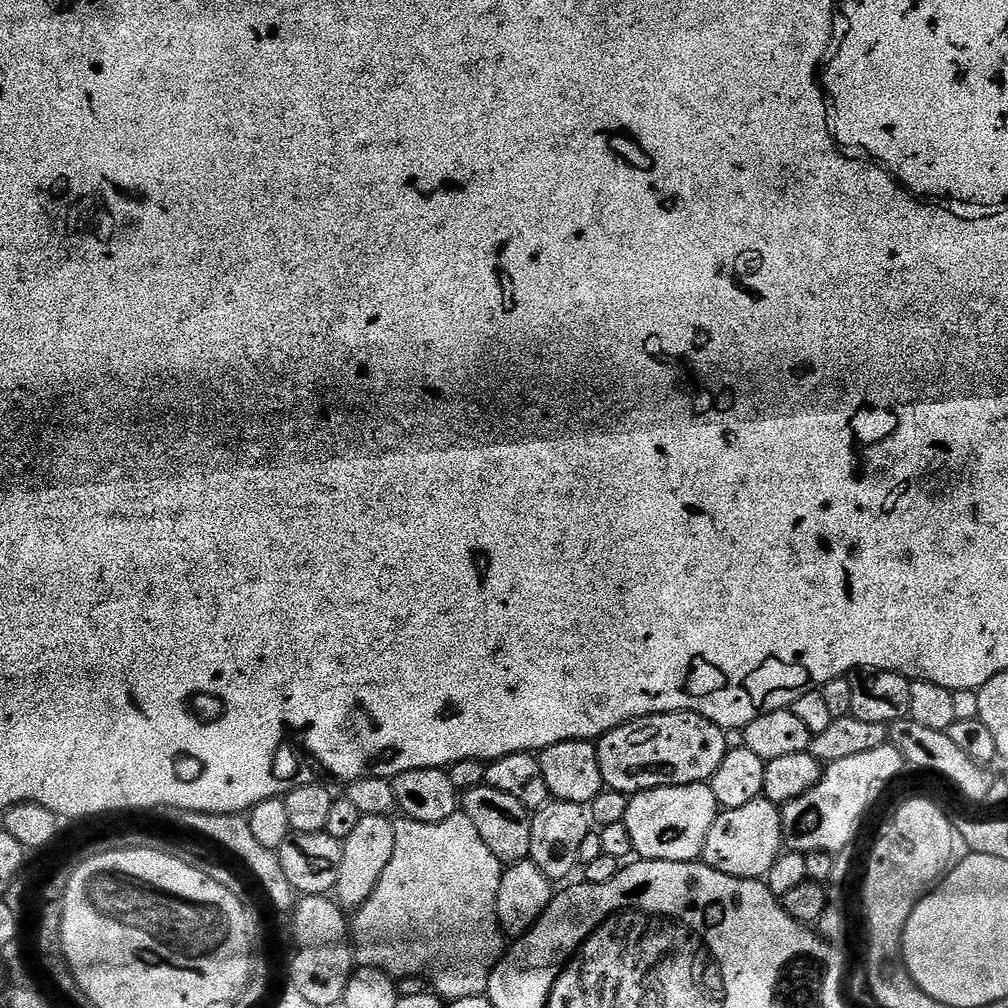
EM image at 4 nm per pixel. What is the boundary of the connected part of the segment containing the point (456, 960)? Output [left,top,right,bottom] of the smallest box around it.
[350,814,506,1002]

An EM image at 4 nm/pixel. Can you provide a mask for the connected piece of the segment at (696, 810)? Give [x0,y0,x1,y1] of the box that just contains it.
[624,783,718,862]

